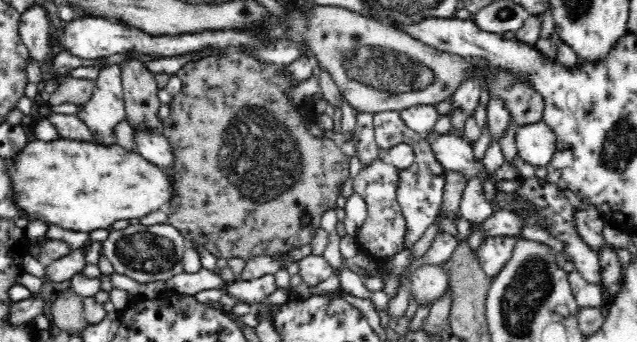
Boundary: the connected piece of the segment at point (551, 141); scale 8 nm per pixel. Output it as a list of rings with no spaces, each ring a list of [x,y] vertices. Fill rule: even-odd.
[[[543,120],[518,126],[515,141],[519,157],[540,172],[555,153],[555,132]]]

